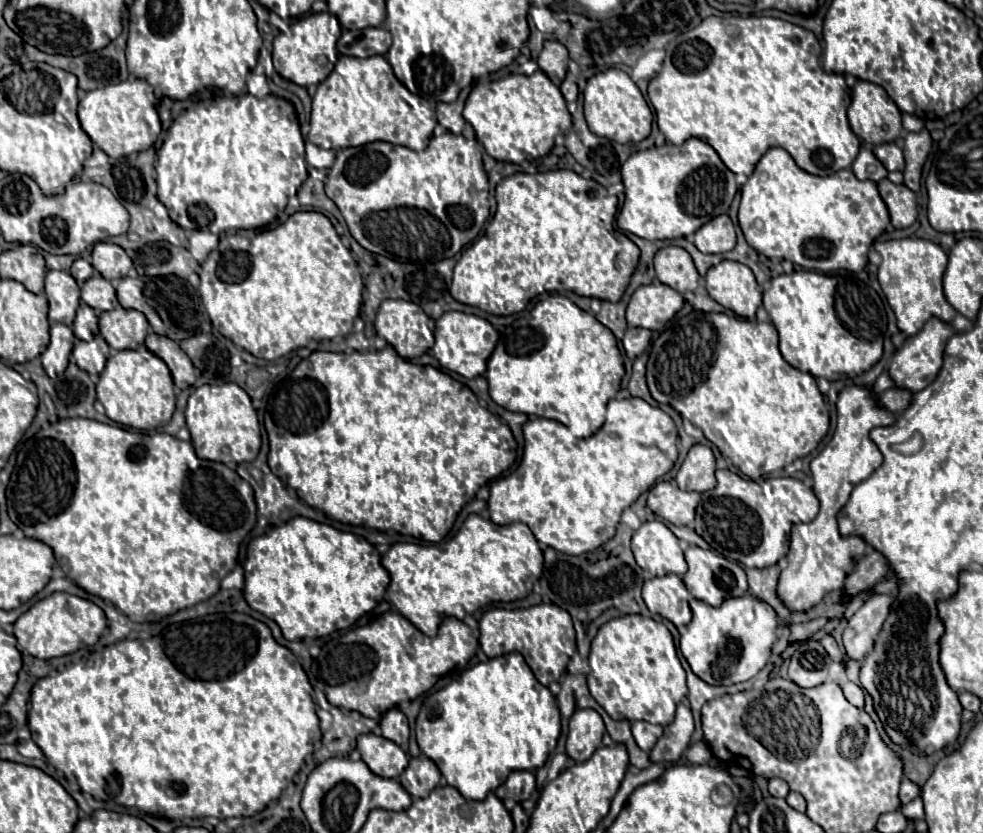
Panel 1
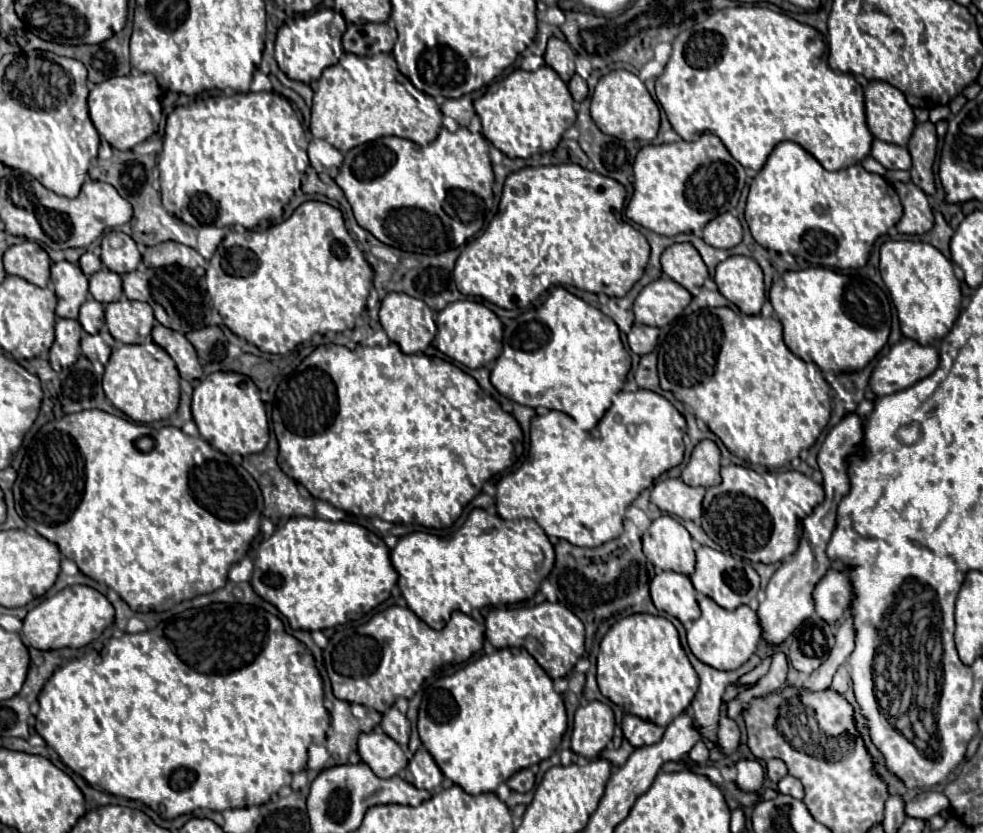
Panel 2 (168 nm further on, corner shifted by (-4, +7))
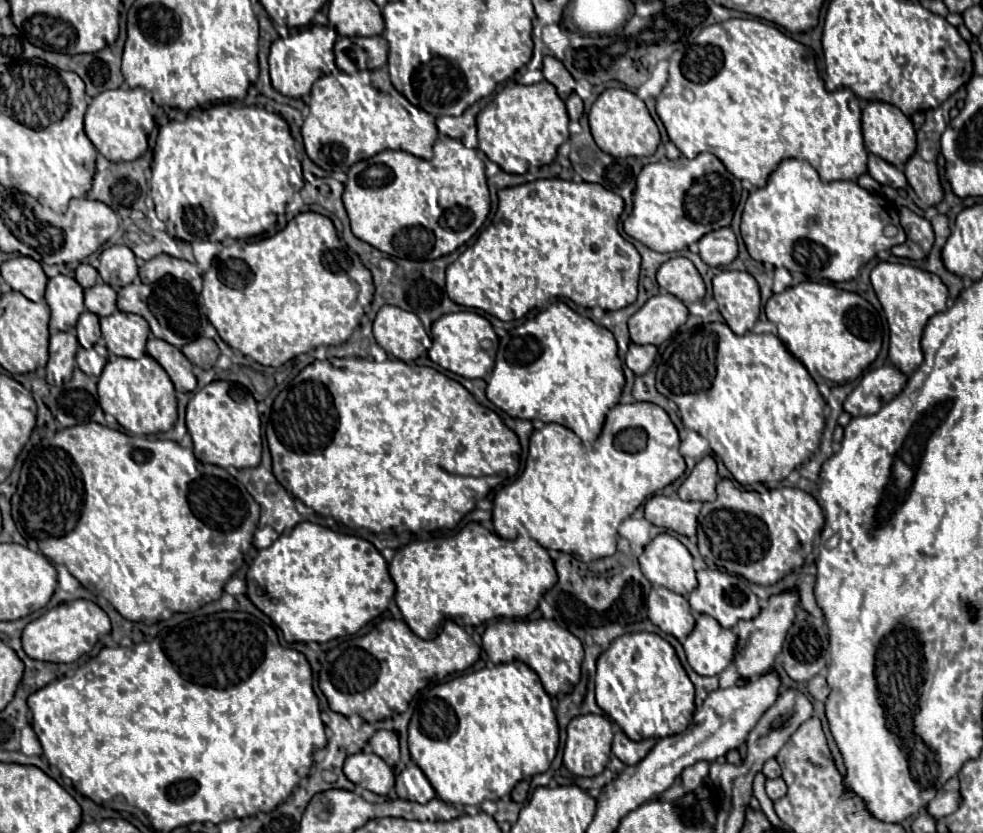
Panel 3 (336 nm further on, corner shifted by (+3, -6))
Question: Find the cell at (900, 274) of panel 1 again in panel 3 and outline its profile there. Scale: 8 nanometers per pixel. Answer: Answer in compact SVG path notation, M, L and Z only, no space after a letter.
M879 263L871 271L871 283L877 299L883 305L883 313L889 325L889 361L903 375L911 375L923 363L921 335L927 321L947 309L947 287L933 273L921 271L911 265L901 263Z

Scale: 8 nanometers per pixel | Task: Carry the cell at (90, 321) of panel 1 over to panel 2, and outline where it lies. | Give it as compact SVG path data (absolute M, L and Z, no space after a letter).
M88 298L88 300L82 304L78 322L82 324L82 328L84 328L88 334L98 334L100 328L104 326L104 306L102 306L100 302L96 302L94 298Z

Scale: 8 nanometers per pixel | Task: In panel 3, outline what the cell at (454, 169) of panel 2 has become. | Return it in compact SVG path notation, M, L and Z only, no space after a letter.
M441 137L435 147L433 147L433 153L435 157L431 161L427 159L419 159L411 153L405 153L405 151L381 151L377 153L375 157L371 159L365 159L365 161L359 161L355 163L349 173L347 173L347 183L345 183L345 193L343 193L343 203L345 203L345 209L347 209L347 215L351 219L351 229L353 233L367 241L369 245L373 245L375 249L383 251L385 255L389 257L401 257L401 259L415 259L415 261L429 261L429 259L437 259L437 257L443 257L443 255L449 255L453 253L459 245L467 243L477 231L479 227L485 223L487 215L489 215L489 189L487 189L487 179L485 175L485 165L481 161L481 157L477 155L475 149L467 149L459 139L451 139L451 137Z

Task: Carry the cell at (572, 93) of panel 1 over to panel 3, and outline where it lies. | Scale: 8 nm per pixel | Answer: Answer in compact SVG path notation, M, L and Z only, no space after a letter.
M571 93L569 99L565 101L565 105L567 105L571 121L579 121L581 115L583 115L583 101L581 101L581 97L577 93Z

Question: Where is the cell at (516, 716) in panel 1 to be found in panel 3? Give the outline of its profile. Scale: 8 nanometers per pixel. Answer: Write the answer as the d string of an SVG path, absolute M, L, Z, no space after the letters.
M509 663L495 665L493 669L463 673L425 689L417 695L415 713L409 721L411 759L421 767L437 797L457 807L481 805L485 799L497 801L503 795L509 795L519 781L545 773L555 759L557 745L559 727L551 699L545 693L537 673L525 663L521 663L521 669Z

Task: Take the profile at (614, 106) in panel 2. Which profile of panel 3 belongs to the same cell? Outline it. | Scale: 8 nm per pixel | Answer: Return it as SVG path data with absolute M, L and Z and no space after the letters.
M627 89L603 91L589 111L589 125L597 147L611 157L647 157L657 151L657 145L661 141L659 129L645 103Z

